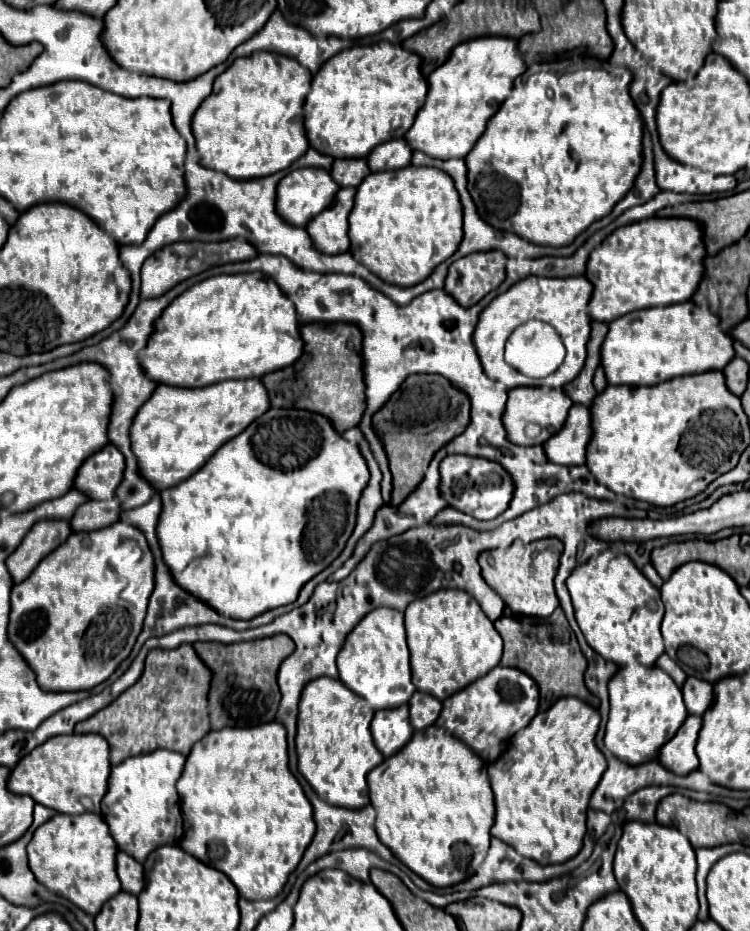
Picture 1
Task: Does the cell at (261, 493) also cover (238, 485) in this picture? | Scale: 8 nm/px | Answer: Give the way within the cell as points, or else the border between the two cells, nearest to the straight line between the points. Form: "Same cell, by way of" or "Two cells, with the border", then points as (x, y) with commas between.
Same cell, by way of (249, 486)

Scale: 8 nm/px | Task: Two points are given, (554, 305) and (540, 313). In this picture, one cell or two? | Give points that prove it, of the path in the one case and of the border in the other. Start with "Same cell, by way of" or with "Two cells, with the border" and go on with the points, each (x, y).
Same cell, by way of (545, 314)

